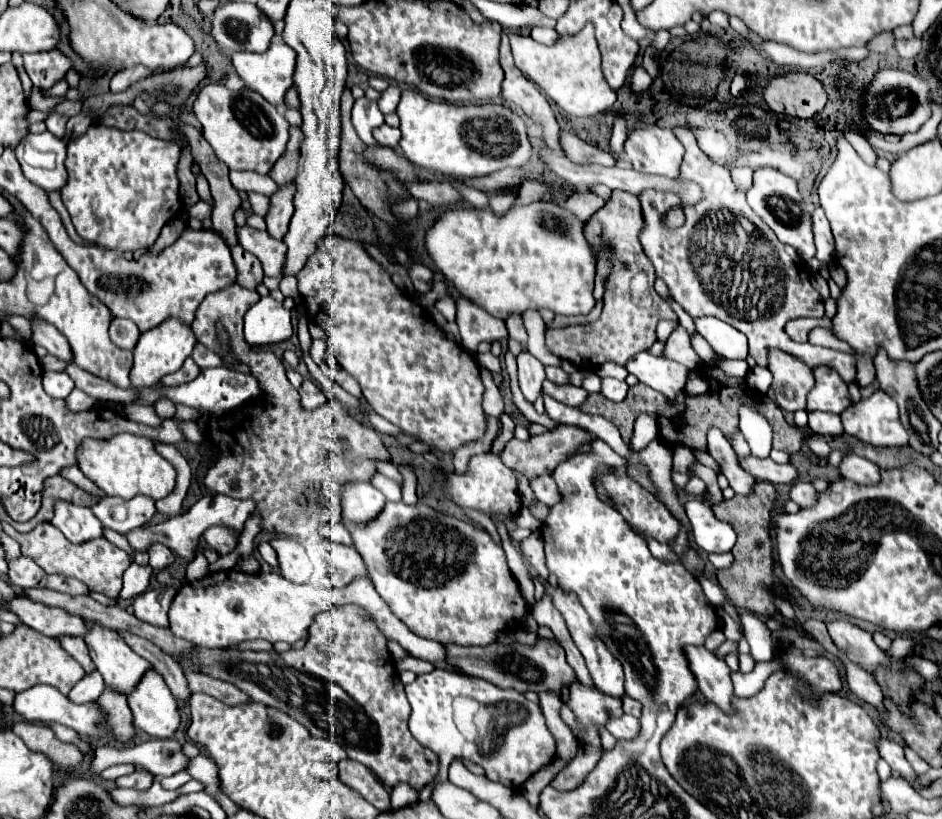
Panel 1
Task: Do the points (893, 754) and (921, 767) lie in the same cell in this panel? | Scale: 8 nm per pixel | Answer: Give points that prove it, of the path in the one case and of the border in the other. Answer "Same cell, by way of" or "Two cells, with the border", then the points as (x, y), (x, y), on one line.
Two cells, with the border (904, 745), (903, 749), (905, 752), (906, 760), (908, 760), (910, 766), (912, 766), (914, 772), (916, 772), (918, 776)

